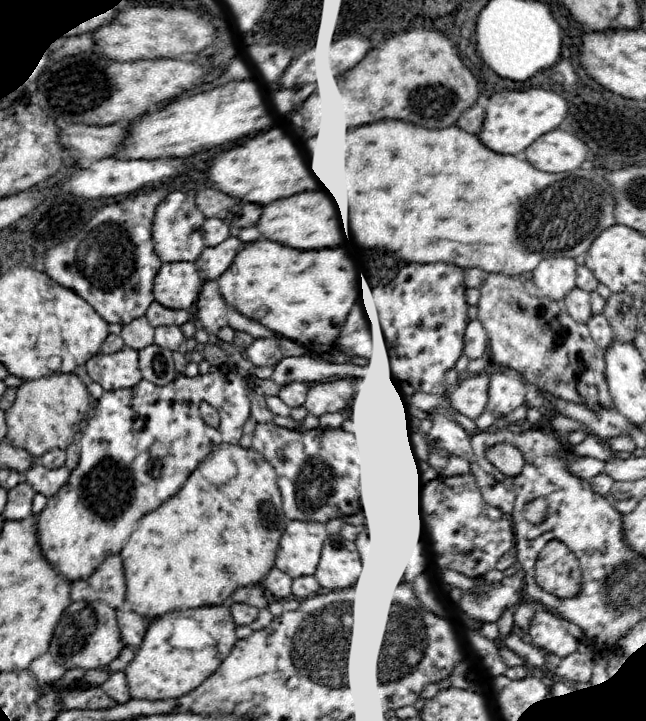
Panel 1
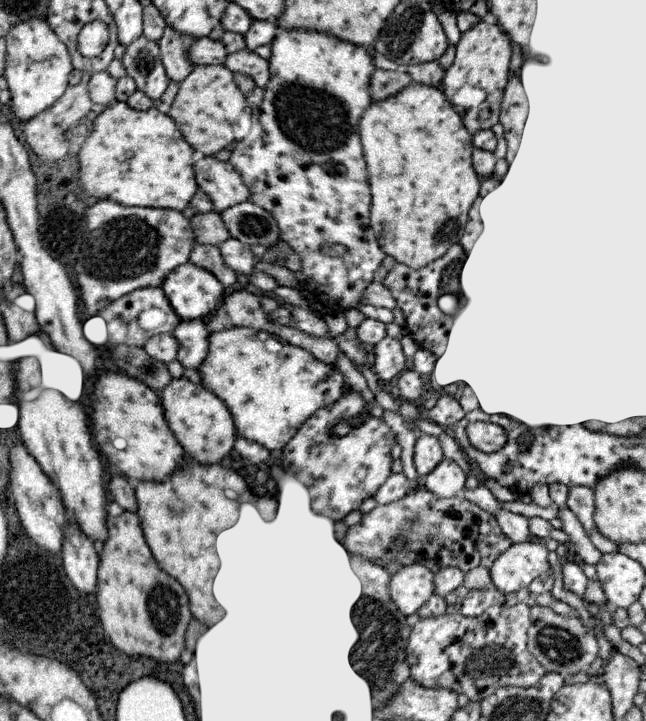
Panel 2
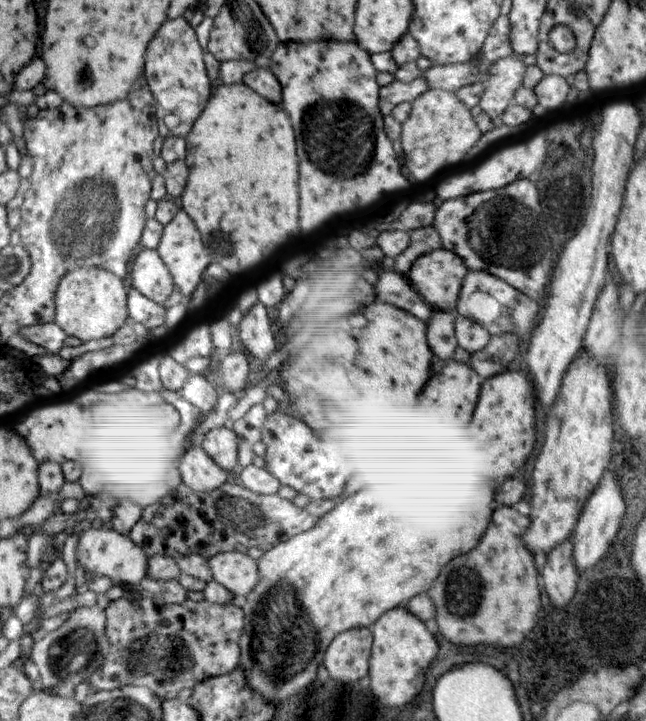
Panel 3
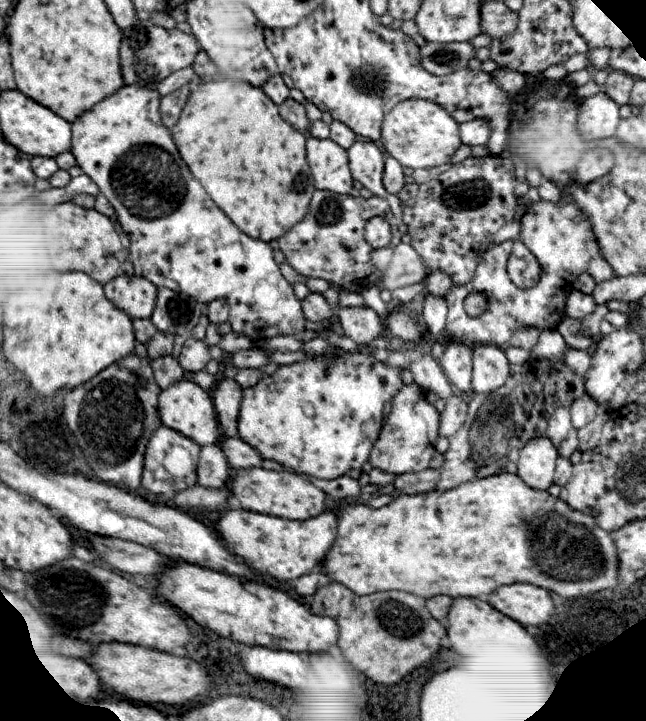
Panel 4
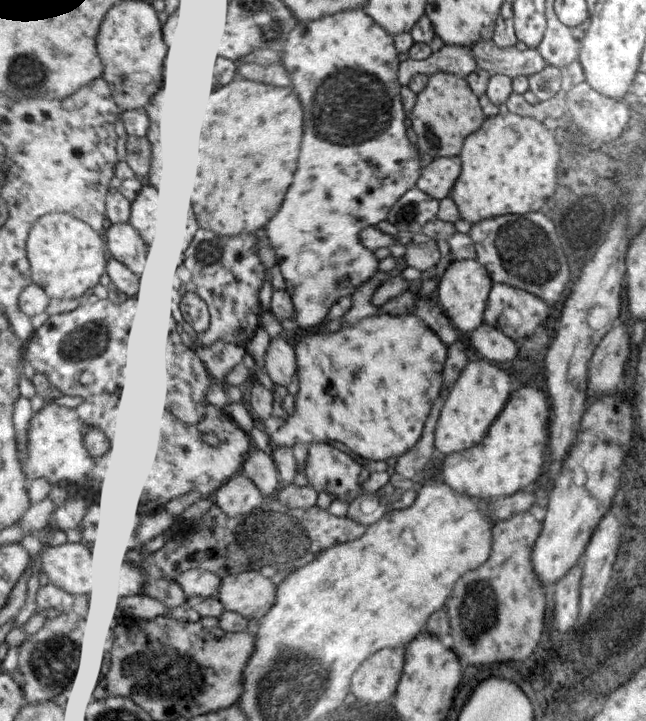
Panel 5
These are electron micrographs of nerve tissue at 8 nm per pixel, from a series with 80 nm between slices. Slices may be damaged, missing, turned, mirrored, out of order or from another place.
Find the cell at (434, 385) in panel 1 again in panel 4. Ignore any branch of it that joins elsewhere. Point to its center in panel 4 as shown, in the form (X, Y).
(407, 446)

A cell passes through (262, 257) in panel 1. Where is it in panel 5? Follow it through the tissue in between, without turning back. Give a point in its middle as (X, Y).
(373, 390)

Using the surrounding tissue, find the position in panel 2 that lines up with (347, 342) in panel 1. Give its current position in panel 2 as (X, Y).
(343, 397)

